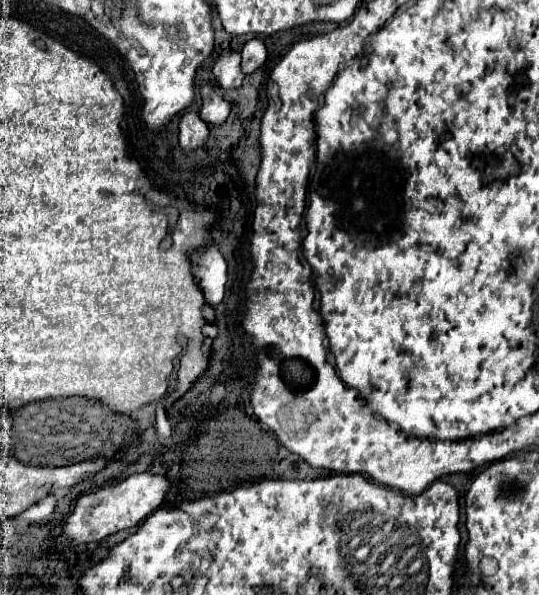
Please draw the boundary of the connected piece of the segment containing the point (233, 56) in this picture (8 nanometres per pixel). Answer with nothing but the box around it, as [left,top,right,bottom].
[213,53,243,89]

